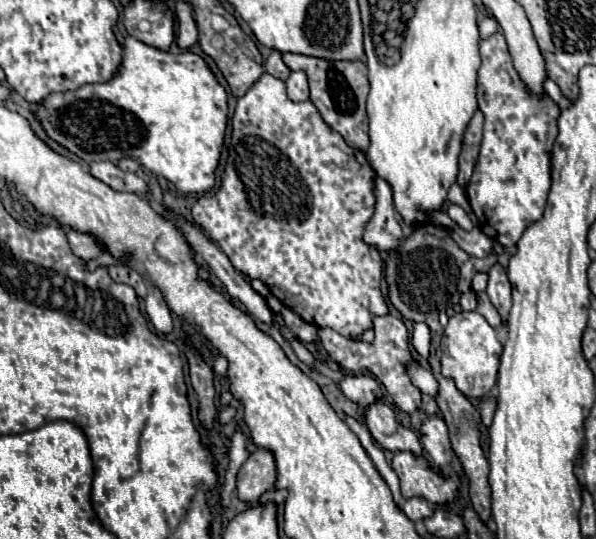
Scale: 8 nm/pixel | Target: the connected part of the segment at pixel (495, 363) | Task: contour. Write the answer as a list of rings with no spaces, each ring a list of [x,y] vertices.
[[[457,313],[449,319],[441,337],[441,373],[469,399],[483,399],[495,385],[503,345],[497,331],[479,313]]]

